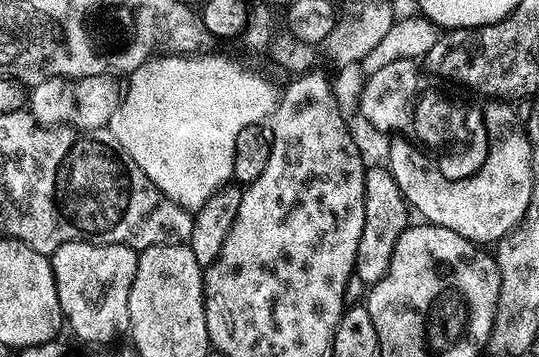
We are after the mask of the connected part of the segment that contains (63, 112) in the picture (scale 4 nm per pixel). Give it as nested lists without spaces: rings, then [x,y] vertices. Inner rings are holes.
[[[55,76],[41,84],[31,85],[26,96],[26,104],[32,117],[45,126],[67,126],[73,130],[102,128],[107,125],[110,114],[120,105],[121,89],[116,89],[117,81],[110,76],[84,76],[80,80],[70,80],[66,76]]]

